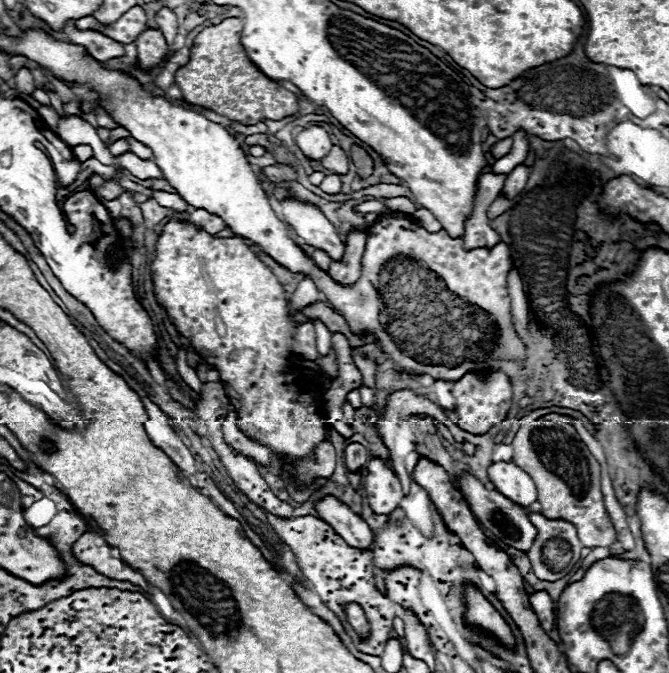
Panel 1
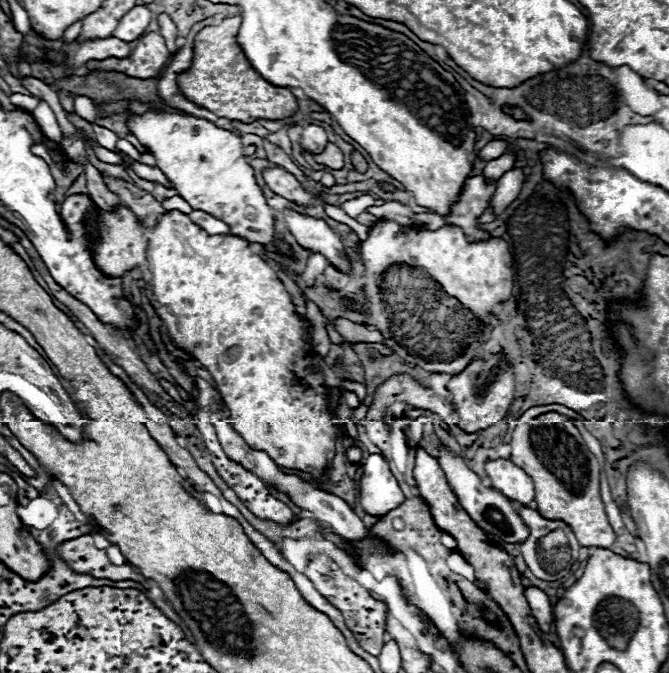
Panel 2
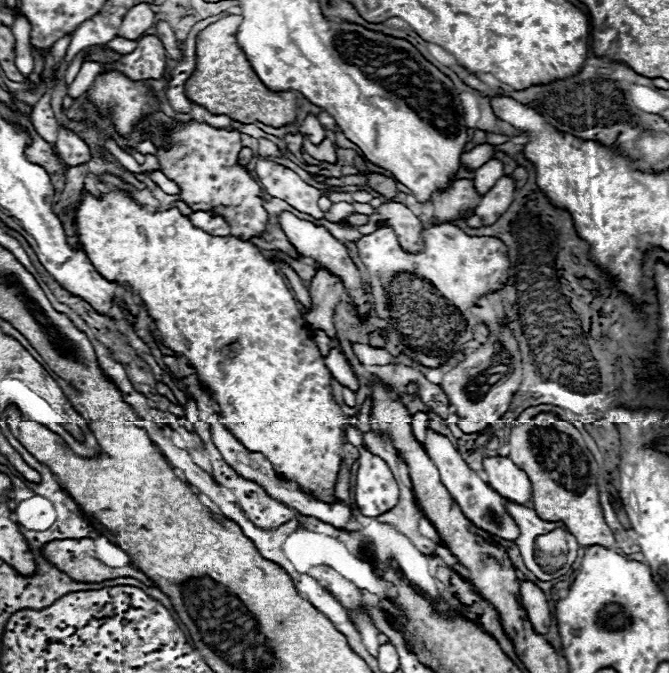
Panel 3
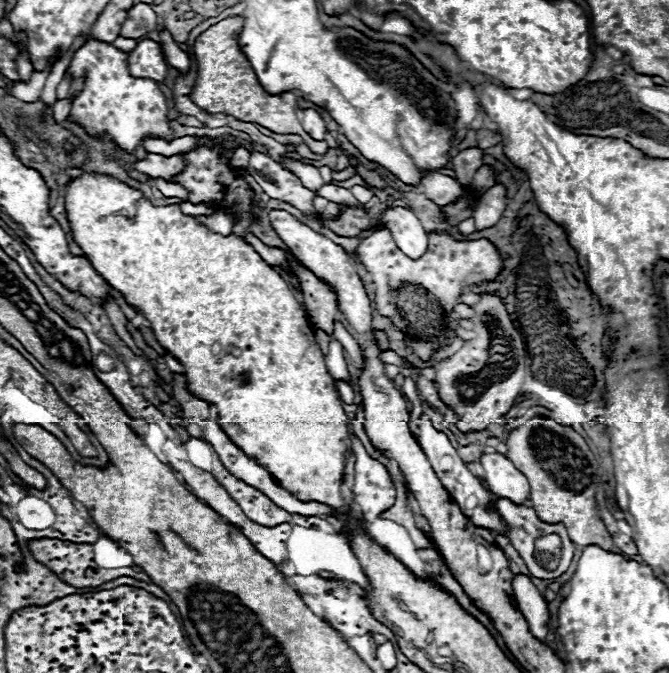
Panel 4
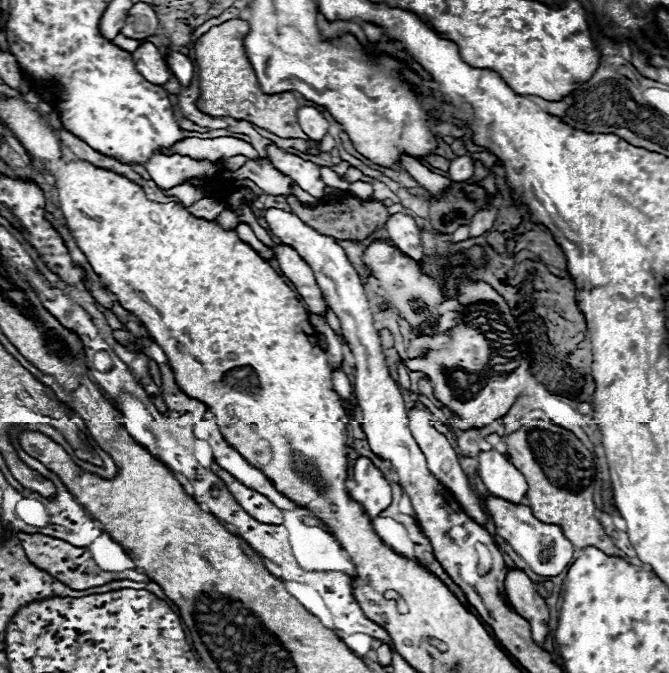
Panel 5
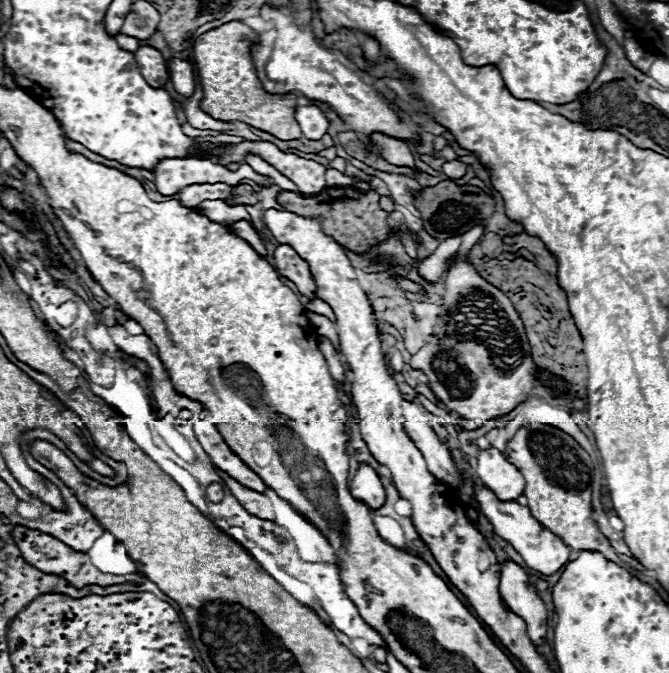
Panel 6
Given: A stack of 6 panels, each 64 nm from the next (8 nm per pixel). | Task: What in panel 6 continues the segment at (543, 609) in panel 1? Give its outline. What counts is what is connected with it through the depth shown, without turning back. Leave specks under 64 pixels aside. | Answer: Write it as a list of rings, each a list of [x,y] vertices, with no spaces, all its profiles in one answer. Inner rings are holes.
[[[512,560],[504,562],[500,568],[500,596],[508,610],[512,610],[526,622],[530,640],[536,646],[544,644],[548,608],[536,594],[536,588],[532,586],[524,568],[514,564]]]

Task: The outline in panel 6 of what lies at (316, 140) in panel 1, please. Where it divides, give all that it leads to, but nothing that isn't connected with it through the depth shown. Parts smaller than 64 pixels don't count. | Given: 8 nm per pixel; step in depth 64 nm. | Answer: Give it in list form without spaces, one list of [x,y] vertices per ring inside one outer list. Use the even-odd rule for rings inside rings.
[[[298,106],[296,120],[308,140],[320,140],[328,130],[328,120],[318,106]]]

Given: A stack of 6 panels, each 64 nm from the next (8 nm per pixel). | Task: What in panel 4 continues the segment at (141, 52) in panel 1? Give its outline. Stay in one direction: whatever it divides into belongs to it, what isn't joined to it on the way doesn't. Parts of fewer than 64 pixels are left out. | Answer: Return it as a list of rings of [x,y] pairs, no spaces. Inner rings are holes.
[[[142,38],[138,46],[128,52],[128,70],[134,78],[150,78],[162,82],[168,74],[168,62],[160,44],[150,38]]]

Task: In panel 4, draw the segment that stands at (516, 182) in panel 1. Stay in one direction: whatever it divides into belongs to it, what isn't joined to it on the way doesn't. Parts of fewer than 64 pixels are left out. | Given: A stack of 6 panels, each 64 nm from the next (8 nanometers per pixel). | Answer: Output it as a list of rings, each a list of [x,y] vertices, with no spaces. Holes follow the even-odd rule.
[[[496,184],[478,198],[476,210],[474,210],[476,230],[490,228],[500,220],[502,212],[506,210],[506,192],[508,190],[504,184]]]

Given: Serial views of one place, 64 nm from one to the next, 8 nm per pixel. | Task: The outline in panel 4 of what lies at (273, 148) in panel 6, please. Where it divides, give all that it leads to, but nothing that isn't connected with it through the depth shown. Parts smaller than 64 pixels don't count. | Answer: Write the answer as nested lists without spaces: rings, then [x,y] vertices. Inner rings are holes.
[[[282,160],[280,164],[282,164],[284,168],[288,168],[290,172],[294,172],[294,174],[302,180],[302,184],[304,184],[306,188],[318,190],[318,188],[324,186],[324,180],[322,180],[318,168],[314,168],[314,166],[304,166],[304,164],[296,162],[296,160]]]

